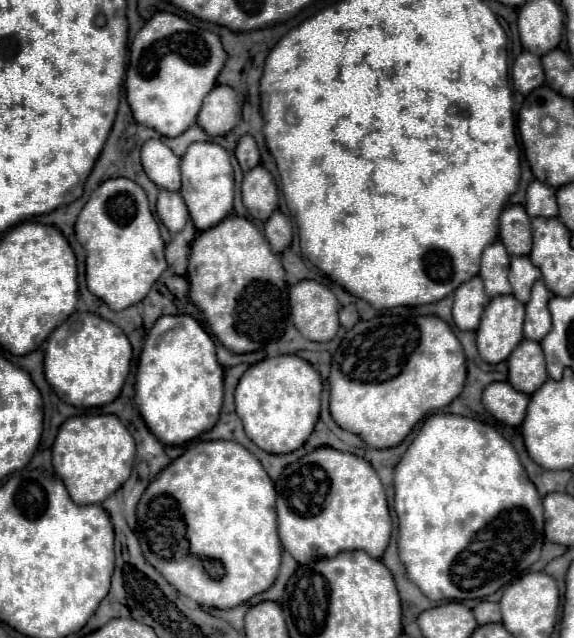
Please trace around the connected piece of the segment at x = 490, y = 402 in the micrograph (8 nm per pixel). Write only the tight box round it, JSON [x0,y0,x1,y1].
[483,381,529,427]

